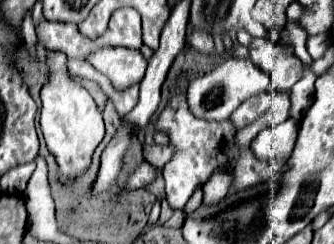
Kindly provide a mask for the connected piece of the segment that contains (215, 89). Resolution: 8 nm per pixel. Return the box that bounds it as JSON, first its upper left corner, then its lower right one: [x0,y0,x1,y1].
[186,57,272,121]

